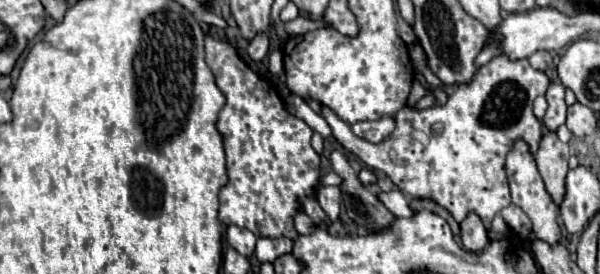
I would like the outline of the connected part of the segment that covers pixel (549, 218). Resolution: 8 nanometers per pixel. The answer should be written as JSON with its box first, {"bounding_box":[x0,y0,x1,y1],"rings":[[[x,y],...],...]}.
{"bounding_box":[506,142,562,248],"rings":[[[518,142],[514,146],[514,150],[510,152],[510,156],[506,158],[506,174],[508,174],[508,182],[510,182],[510,192],[512,192],[512,204],[520,206],[528,218],[532,220],[532,232],[538,240],[544,240],[546,244],[550,244],[552,248],[560,244],[560,238],[562,238],[562,230],[560,230],[560,224],[558,224],[558,208],[554,208],[554,202],[550,200],[548,192],[544,190],[544,184],[542,184],[542,178],[538,176],[538,168],[534,164],[534,158],[532,154],[528,152],[526,144]]]}

